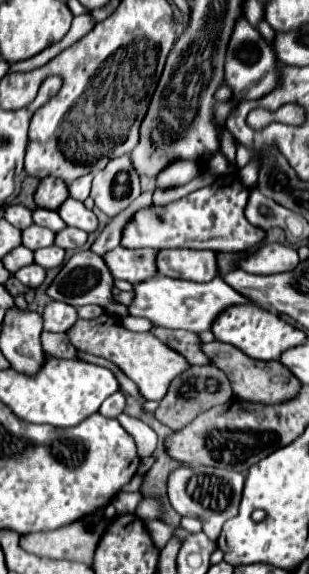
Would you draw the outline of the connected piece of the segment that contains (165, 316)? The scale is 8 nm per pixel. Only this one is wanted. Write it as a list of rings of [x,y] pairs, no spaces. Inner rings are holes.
[[[157,274],[155,278],[149,278],[147,282],[141,282],[135,286],[135,298],[131,302],[131,316],[143,316],[149,318],[155,326],[163,328],[181,328],[191,332],[205,332],[211,330],[213,322],[221,312],[225,312],[229,306],[237,304],[253,304],[249,298],[227,286],[223,278],[215,278],[205,284],[187,282],[187,280],[175,280]]]

